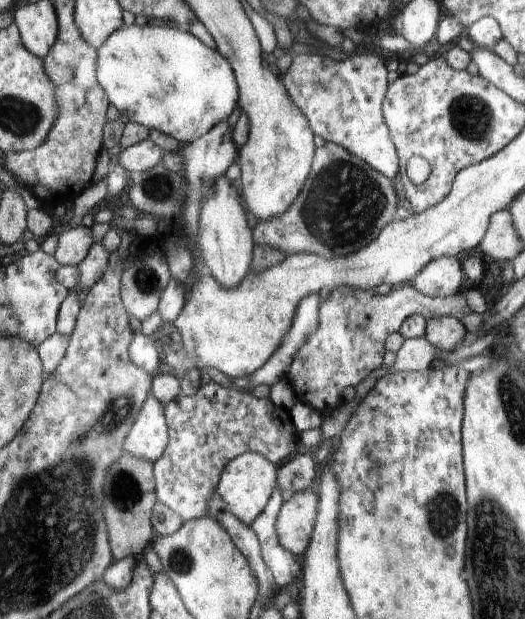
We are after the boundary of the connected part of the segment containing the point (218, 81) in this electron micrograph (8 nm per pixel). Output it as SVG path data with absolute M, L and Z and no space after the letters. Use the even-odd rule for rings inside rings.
M124 25L113 32L96 52L99 54L96 76L104 92L108 93L109 101L131 122L174 137L181 145L199 139L220 121L227 120L240 99L236 74L228 59L223 59L219 51L205 47L189 31L161 25Z

